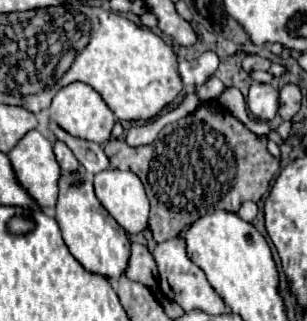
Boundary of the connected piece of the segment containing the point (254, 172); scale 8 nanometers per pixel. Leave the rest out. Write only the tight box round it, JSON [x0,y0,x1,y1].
[104,100,280,234]

